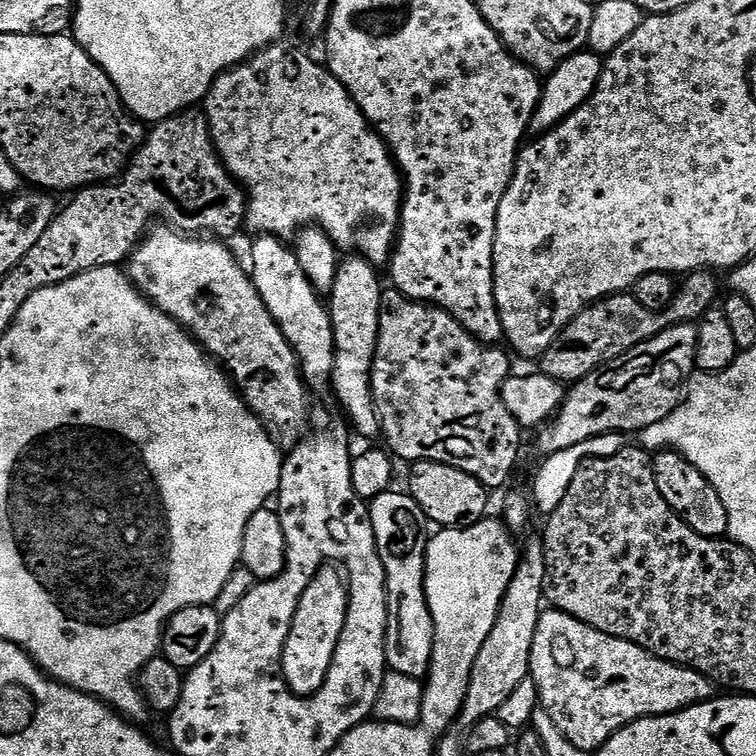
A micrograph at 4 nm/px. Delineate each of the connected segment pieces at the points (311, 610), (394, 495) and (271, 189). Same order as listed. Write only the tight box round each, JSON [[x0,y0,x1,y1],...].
[[282,567,348,696],[370,490,434,681],[202,43,404,266]]

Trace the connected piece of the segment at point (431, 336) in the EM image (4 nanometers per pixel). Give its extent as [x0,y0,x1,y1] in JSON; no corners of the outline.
[372,290,522,490]

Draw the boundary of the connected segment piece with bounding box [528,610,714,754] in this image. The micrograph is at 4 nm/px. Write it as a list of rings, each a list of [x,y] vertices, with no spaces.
[[[545,610],[538,618],[528,670],[531,683],[536,683],[536,692],[540,695],[539,707],[547,710],[550,718],[554,718],[554,726],[558,726],[558,730],[562,730],[562,734],[585,754],[599,753],[600,747],[614,733],[635,720],[680,712],[704,700],[711,700],[714,696],[712,681],[693,668],[671,664],[669,660],[658,658],[634,642],[602,634],[602,630],[594,630],[594,626],[555,610]]]

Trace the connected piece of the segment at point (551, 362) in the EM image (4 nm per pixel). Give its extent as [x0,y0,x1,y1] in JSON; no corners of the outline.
[538,270,720,386]

